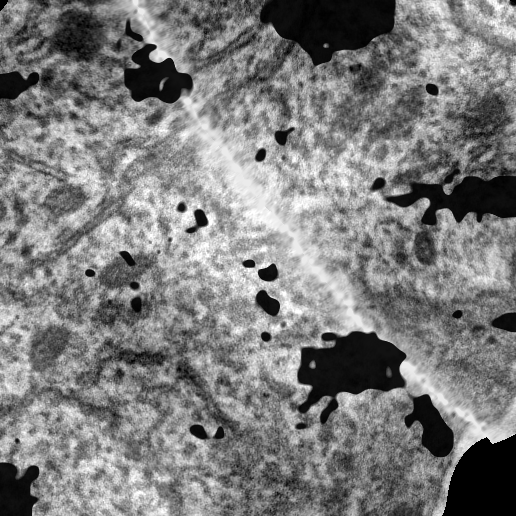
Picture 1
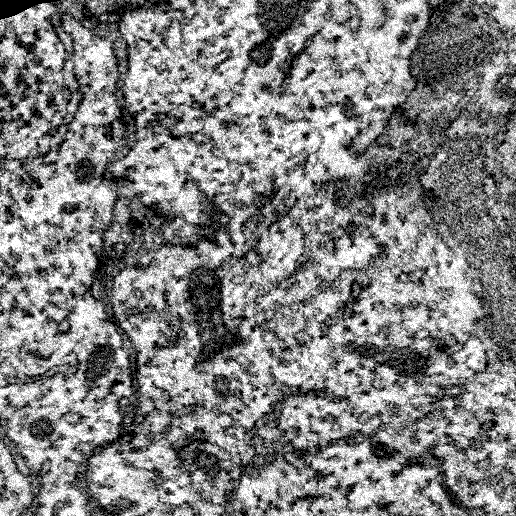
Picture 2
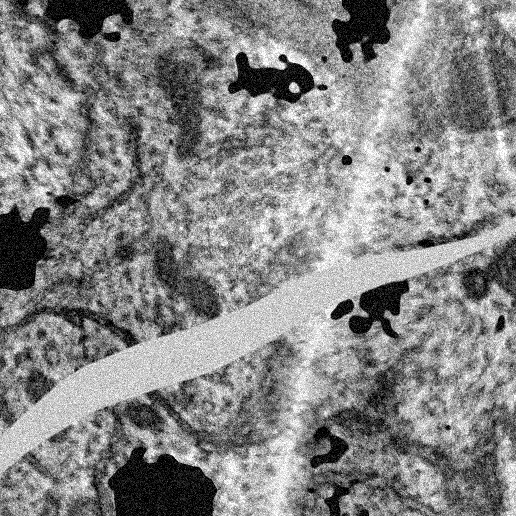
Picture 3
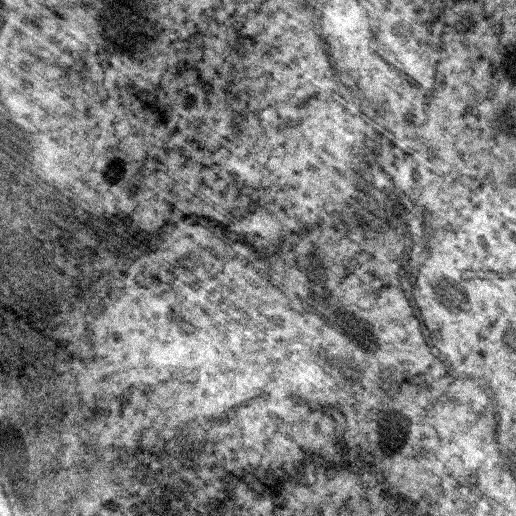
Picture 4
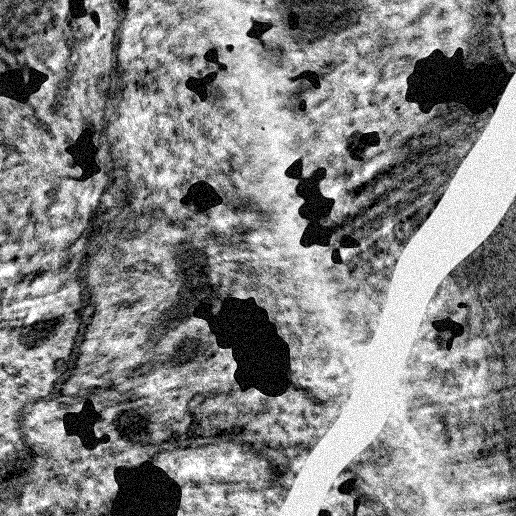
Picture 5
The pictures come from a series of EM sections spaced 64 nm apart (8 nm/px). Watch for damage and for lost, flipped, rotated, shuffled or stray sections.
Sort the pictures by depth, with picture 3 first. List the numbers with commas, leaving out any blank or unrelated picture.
3, 2, 5, 4, 1

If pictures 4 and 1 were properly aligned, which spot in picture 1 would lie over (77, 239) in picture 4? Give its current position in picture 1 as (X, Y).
(441, 329)

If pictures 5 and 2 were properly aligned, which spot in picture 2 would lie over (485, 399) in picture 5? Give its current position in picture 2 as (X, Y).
(476, 319)

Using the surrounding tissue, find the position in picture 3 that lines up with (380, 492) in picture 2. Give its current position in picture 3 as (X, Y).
(16, 70)

